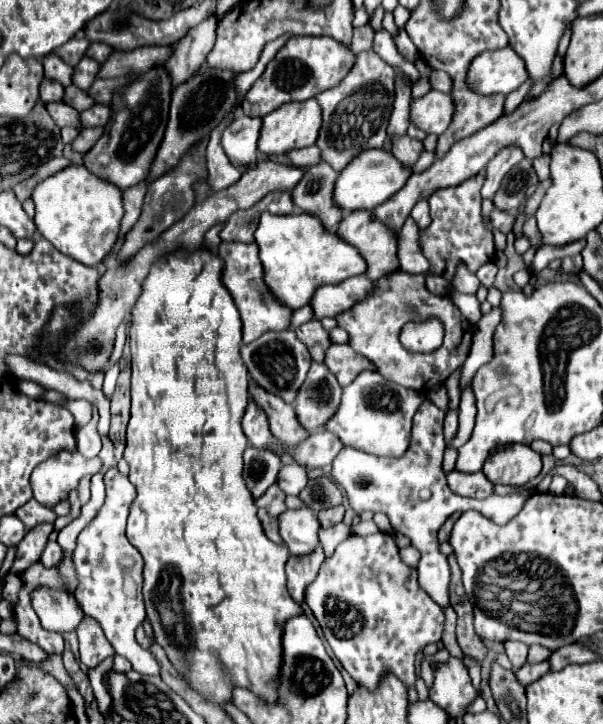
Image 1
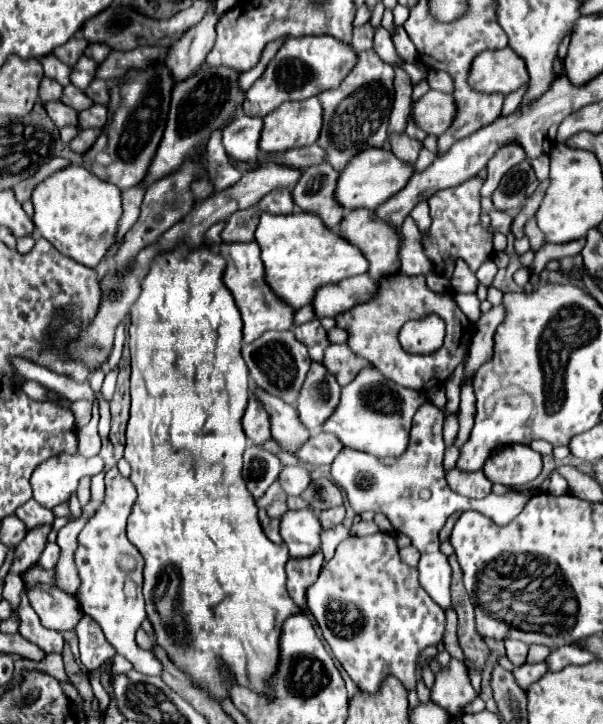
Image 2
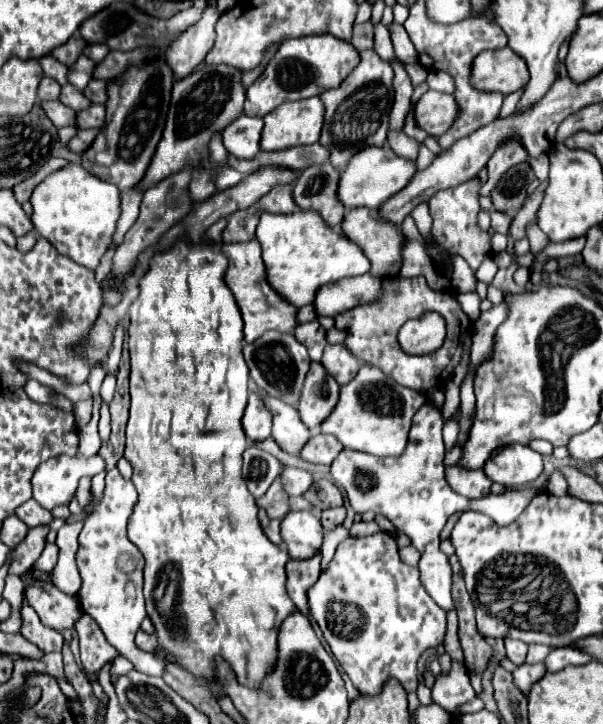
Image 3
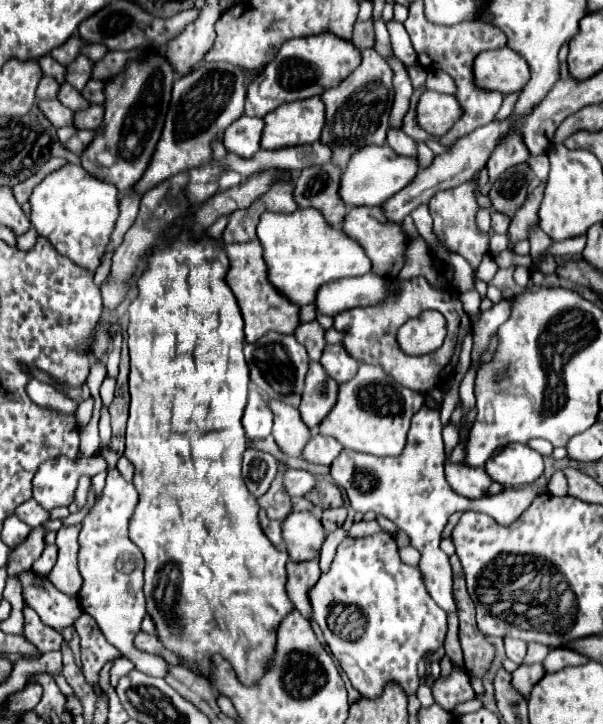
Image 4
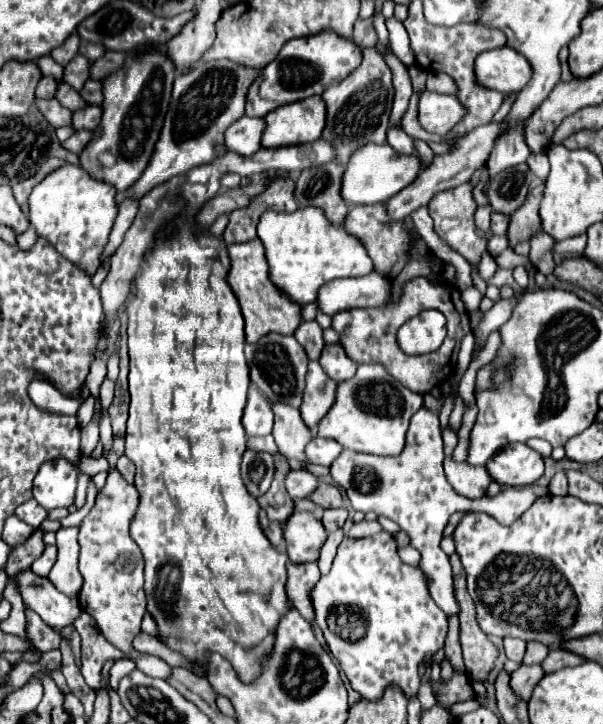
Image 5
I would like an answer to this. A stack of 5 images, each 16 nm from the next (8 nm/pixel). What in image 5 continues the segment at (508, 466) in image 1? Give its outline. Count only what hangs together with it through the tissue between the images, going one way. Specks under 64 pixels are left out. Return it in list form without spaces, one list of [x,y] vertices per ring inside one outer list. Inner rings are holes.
[[[508,444],[492,460],[486,470],[490,478],[502,486],[526,486],[544,474],[544,462],[538,452],[526,444]]]

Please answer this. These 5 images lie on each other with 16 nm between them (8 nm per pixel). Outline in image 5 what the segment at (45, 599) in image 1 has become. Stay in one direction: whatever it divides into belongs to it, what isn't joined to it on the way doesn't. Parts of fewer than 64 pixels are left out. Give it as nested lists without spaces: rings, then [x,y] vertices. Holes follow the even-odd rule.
[[[26,570],[20,572],[16,580],[20,582],[20,594],[26,608],[34,610],[48,626],[64,628],[74,624],[76,616],[80,616],[82,608],[78,600],[56,590],[56,586],[48,578],[36,576],[32,570]]]

